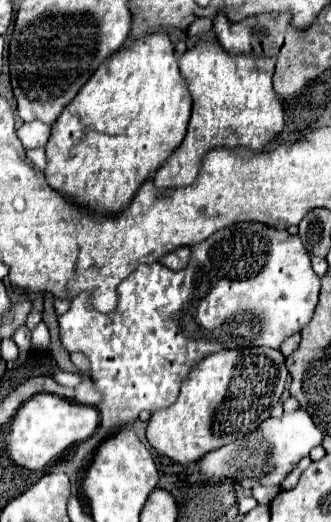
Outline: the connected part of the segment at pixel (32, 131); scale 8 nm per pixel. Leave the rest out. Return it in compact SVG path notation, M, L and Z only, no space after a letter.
M33 120L33 122L25 122L19 130L17 136L23 144L23 148L43 148L49 140L49 126L41 120Z

